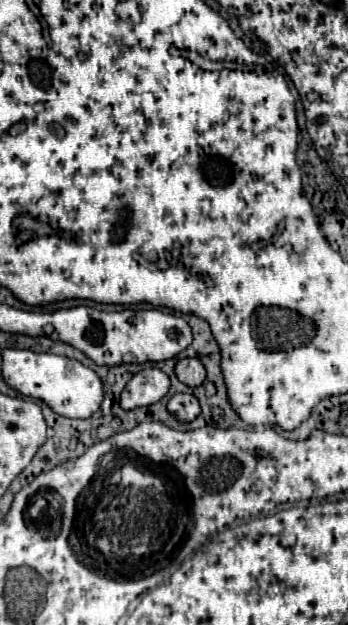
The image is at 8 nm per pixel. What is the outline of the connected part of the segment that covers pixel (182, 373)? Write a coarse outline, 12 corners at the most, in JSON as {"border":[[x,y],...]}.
{"border":[[196,357],[180,359],[174,367],[178,381],[198,387],[206,379]]}

